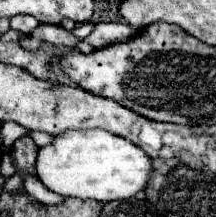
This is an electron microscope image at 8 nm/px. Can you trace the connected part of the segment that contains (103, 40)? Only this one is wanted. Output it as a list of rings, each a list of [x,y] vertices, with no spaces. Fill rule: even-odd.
[[[96,24],[96,30],[86,38],[94,48],[104,48],[114,42],[124,42],[134,36],[134,28],[128,24]]]

